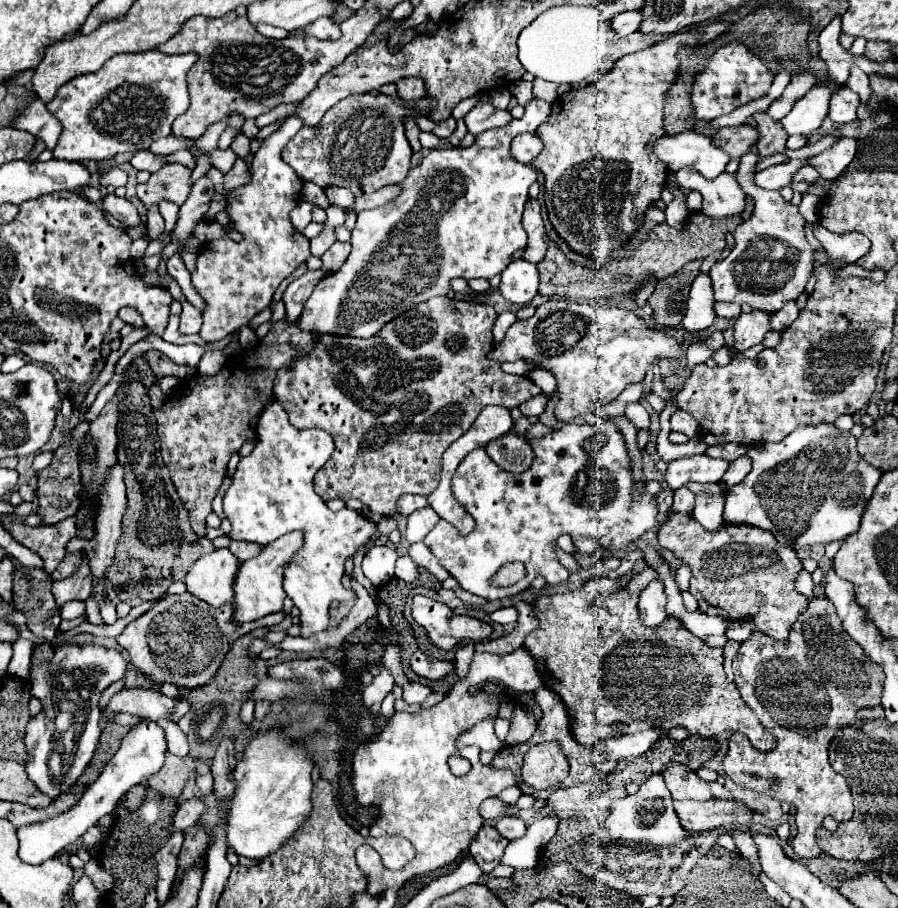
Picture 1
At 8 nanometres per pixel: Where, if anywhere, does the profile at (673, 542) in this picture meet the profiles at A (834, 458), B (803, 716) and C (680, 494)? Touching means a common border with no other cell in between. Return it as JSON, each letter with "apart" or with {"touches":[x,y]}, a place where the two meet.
{"A":{"touches":[762,529]},"B":{"touches":[789,628]},"C":{"touches":[682,512]}}

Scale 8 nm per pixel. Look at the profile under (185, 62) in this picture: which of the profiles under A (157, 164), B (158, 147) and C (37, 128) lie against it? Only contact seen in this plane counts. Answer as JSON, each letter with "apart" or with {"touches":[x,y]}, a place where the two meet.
{"A":{"touches":[140,149]},"B":{"touches":[160,138]},"C":{"touches":[59,123]}}

